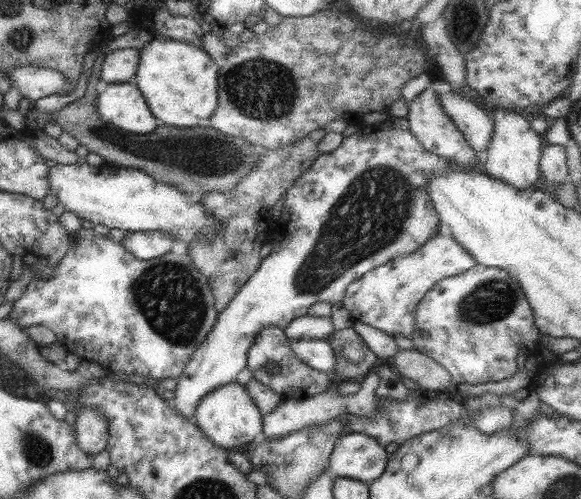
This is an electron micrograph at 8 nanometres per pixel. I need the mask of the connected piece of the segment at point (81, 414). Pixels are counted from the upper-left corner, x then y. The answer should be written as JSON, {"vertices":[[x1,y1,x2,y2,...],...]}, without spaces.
{"vertices":[[86,407,77,411,74,421,76,443,89,455,97,455,108,442,108,421,96,407]]}

